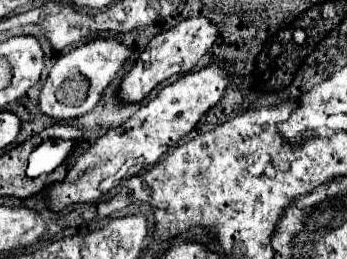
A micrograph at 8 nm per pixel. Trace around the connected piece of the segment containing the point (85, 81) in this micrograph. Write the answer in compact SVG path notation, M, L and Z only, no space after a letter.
M95 39L59 57L53 69L49 71L45 85L41 87L39 93L41 113L61 121L89 113L99 103L105 87L111 83L117 71L127 63L127 59L129 59L129 49L115 39Z

